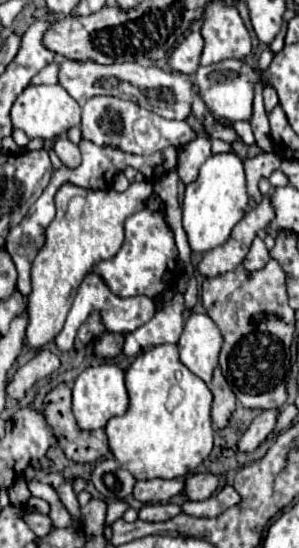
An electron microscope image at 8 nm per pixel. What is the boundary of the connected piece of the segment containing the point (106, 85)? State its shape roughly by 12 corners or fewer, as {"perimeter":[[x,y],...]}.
{"perimeter":[[63,60],[79,106],[117,96],[169,120],[191,116],[189,74],[137,62]]}

